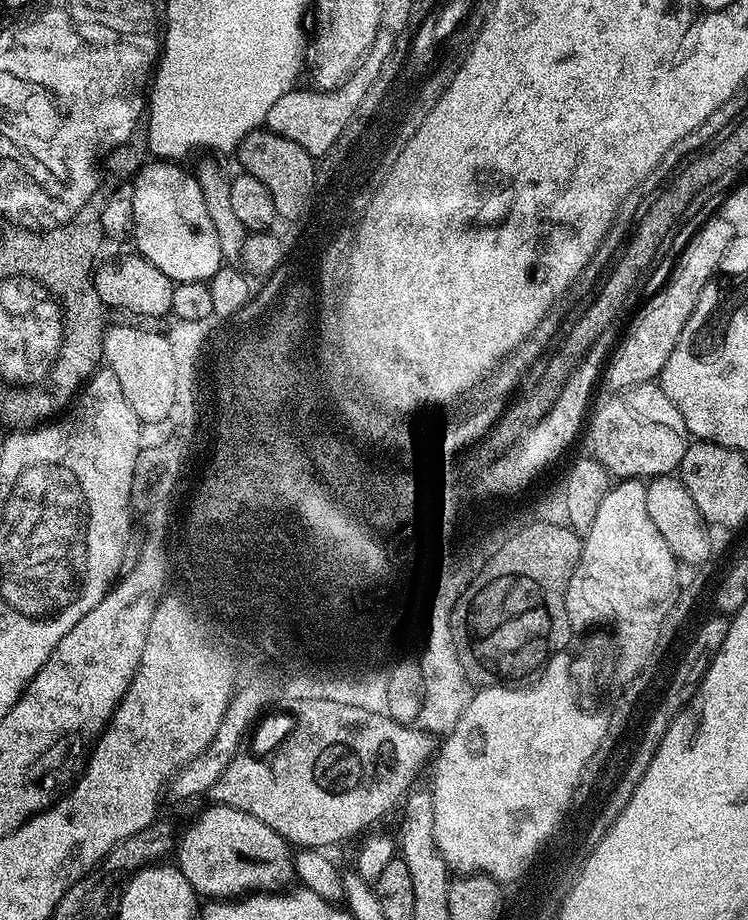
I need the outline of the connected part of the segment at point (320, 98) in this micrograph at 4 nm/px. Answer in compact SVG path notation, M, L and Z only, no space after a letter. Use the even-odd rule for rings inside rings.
M384 32L384 36L380 36L380 52L367 52L364 59L356 65L352 75L336 88L311 90L312 92L293 90L282 94L282 98L273 100L272 105L264 113L267 131L290 138L290 142L298 142L298 146L302 146L302 150L309 152L313 158L326 155L330 150L328 144L335 140L336 133L343 128L344 121L351 115L361 93L364 93L365 85L376 76L380 60L383 60L383 51L388 51L388 44L393 45L395 42L397 42L395 36L388 36L388 32Z

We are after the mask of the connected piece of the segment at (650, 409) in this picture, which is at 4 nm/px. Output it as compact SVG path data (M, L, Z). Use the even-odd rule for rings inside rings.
M659 383L633 384L604 400L590 416L591 455L616 478L651 478L675 473L690 443L678 406L666 398Z

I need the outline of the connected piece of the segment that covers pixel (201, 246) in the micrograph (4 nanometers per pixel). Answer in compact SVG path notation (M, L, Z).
M156 158L151 162L153 164L150 164L150 162L145 163L143 167L136 172L134 179L131 181L132 189L134 190L134 222L132 223L132 227L134 229L134 237L136 236L135 251L154 266L158 266L158 270L162 270L162 274L166 274L174 282L194 282L195 280L206 282L222 267L222 257L220 247L218 246L218 234L214 234L214 225L210 223L210 213L206 211L206 198L202 198L200 183L196 181L195 175L193 175L189 169L187 172L186 169L179 168L179 166L176 165L179 163L169 162L164 158Z

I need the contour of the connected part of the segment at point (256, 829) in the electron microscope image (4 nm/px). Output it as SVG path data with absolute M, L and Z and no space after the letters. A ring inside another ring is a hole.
M213 803L212 808L208 808L200 817L197 818L196 824L192 825L184 834L184 837L181 838L180 842L178 840L178 848L180 844L180 861L178 861L178 867L180 872L187 878L190 882L190 886L194 891L199 894L201 897L212 896L213 901L216 902L228 902L233 898L244 898L249 894L276 894L281 890L287 889L288 883L294 880L294 871L293 871L293 861L294 861L294 852L290 847L288 841L284 840L276 833L274 830L270 830L270 826L266 826L266 822L258 822L258 818L254 818L250 814L246 814L242 810L234 810L230 806L225 804Z

